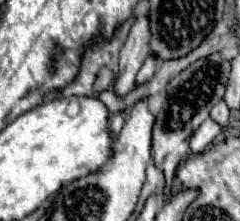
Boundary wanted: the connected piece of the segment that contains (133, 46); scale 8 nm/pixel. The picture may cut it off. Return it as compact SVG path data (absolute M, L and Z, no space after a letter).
M138 16L130 28L124 48L120 50L120 72L118 72L118 80L114 84L114 90L118 96L124 96L134 88L136 74L138 74L144 58L150 54L150 36L152 34L150 34L148 16Z

